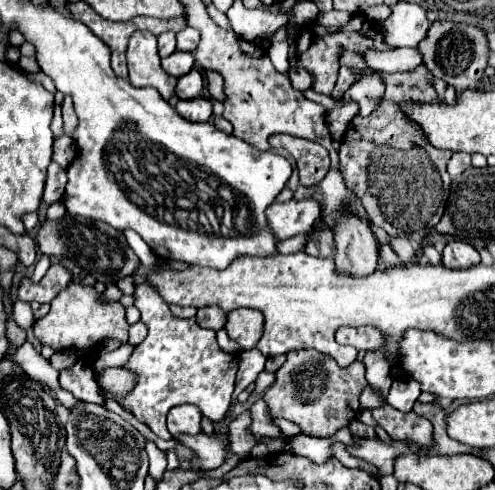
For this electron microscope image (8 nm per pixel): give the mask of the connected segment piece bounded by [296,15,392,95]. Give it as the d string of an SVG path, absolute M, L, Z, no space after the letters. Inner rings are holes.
M356 15L350 23L346 23L344 27L330 27L328 31L314 23L310 25L310 31L302 33L302 37L298 39L296 43L296 49L298 49L298 59L302 63L304 69L308 69L312 75L314 75L314 83L312 83L312 89L316 93L322 93L322 95L330 95L334 85L336 85L336 79L338 79L338 51L340 47L346 47L350 51L356 51L356 53L362 53L366 49L392 49L392 47L386 47L382 35L380 35L380 27L374 25L372 21L368 21L364 15Z

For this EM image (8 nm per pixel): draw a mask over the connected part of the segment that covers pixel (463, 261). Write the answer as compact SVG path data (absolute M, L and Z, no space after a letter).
M450 241L442 251L442 265L448 269L468 269L478 263L478 251L464 241Z

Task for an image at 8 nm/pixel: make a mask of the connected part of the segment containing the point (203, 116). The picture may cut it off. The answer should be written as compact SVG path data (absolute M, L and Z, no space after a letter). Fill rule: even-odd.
M196 97L190 101L178 101L176 113L188 121L210 121L212 117L212 101L208 97Z

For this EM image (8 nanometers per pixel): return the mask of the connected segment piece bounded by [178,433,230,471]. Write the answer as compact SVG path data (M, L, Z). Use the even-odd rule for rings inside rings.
M196 435L196 437L178 437L180 443L186 443L188 447L194 449L196 453L196 459L192 461L192 467L194 469L214 469L214 467L220 467L222 461L224 461L224 455L226 455L226 447L230 445L228 441L228 435Z

